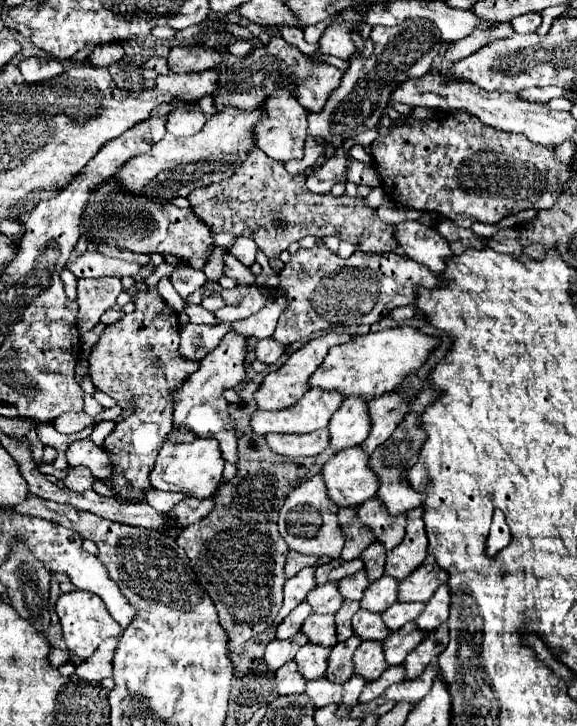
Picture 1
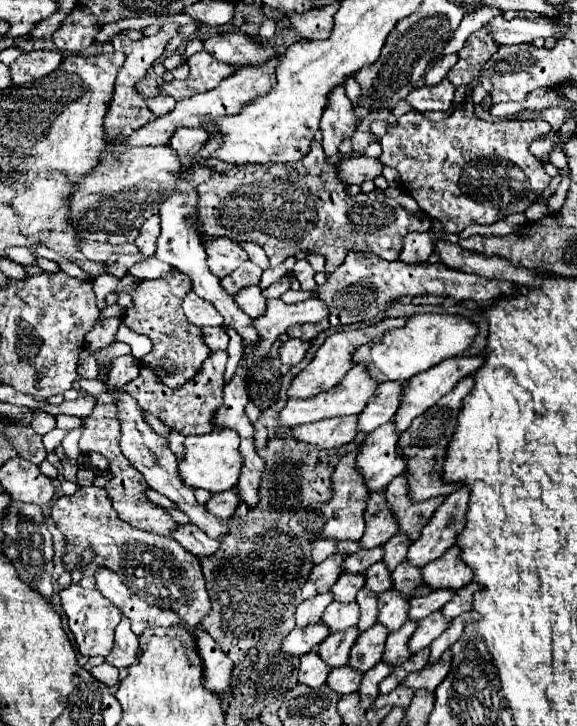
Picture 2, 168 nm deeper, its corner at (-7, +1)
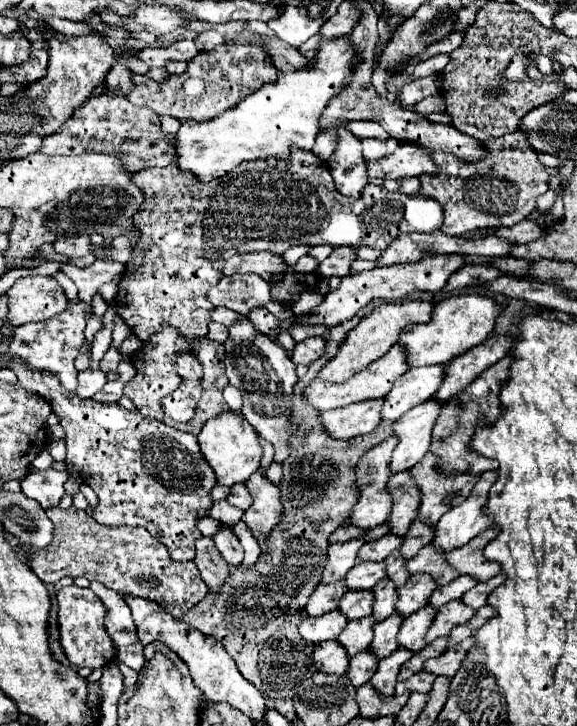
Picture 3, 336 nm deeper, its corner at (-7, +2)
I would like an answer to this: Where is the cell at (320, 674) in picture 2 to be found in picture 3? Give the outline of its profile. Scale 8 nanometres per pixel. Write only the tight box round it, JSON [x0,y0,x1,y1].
[313,639,349,675]

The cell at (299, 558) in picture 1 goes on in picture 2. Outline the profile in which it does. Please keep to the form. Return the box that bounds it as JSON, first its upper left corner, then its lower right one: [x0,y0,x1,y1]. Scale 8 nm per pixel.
[311,540,337,564]

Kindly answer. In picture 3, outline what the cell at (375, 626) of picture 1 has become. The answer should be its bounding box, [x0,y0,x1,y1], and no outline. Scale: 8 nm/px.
[395,573,439,617]

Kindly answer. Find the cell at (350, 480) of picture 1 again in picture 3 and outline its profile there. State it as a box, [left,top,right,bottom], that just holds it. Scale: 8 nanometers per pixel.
[391,399,443,473]

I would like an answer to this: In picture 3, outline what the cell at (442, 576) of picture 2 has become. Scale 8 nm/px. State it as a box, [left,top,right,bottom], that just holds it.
[445,525,501,581]

